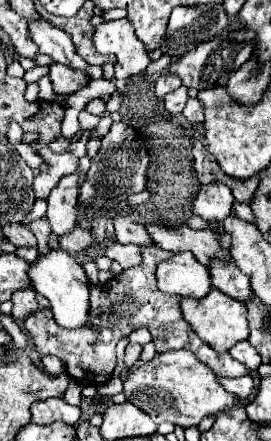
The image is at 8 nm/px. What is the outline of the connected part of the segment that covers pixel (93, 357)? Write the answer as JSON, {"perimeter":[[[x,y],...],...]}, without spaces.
{"perimeter":[[[148,246],[142,248],[142,264],[136,268],[130,268],[122,274],[118,274],[114,280],[98,286],[90,286],[90,322],[82,330],[64,330],[60,328],[54,318],[50,308],[38,310],[32,316],[26,318],[24,330],[28,336],[32,336],[38,352],[42,356],[54,354],[66,364],[66,372],[80,380],[84,386],[88,384],[104,384],[110,380],[110,372],[114,372],[114,362],[116,362],[116,344],[126,338],[132,330],[138,328],[148,328],[152,334],[152,340],[156,344],[156,352],[170,352],[170,350],[180,350],[186,348],[194,352],[204,364],[208,364],[216,376],[226,376],[226,378],[236,378],[236,376],[246,376],[250,370],[244,364],[236,364],[236,360],[226,352],[218,354],[196,336],[196,332],[186,324],[180,312],[180,298],[162,294],[156,286],[154,272],[160,262],[170,260],[174,254],[166,252],[158,246]]]}

